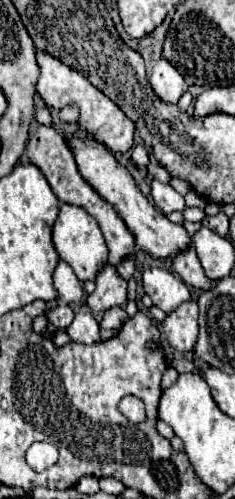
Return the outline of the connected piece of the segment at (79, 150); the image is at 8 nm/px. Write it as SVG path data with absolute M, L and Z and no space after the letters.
M70 138L70 148L74 150L76 156L76 164L78 170L82 174L82 178L108 202L114 206L114 210L120 214L120 218L126 222L128 230L134 234L136 238L136 246L142 248L144 252L148 252L150 256L164 260L164 258L172 258L184 250L188 250L192 246L192 236L186 232L186 228L182 224L174 224L170 222L164 214L160 214L160 218L156 218L156 208L148 202L148 198L138 190L132 174L118 164L118 160L114 158L114 154L104 148L104 144L92 140L92 138Z

